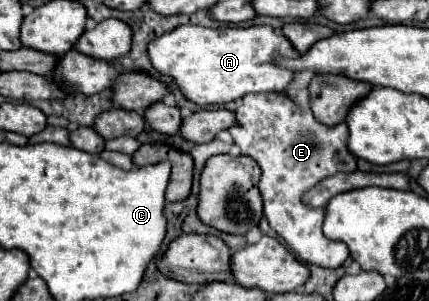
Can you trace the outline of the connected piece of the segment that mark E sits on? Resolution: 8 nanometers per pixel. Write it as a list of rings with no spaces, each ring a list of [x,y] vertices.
[[[304,87],[280,93],[244,95],[236,109],[236,125],[228,131],[232,133],[242,155],[254,157],[262,169],[260,193],[270,227],[302,261],[320,267],[340,267],[350,255],[346,243],[338,243],[322,235],[326,209],[306,207],[302,203],[302,195],[334,173],[356,169],[358,159],[346,147],[346,123],[338,123],[334,127],[318,123],[310,111],[310,93]]]

